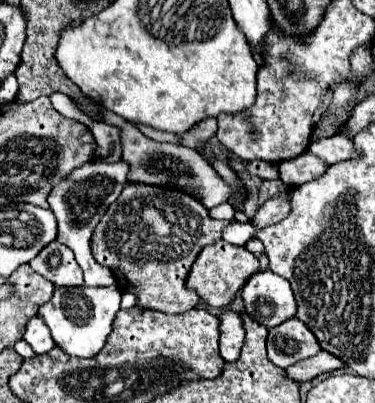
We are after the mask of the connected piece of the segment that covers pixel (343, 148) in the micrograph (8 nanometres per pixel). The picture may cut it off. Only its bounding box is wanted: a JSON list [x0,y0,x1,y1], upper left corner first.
[309,134,357,164]

